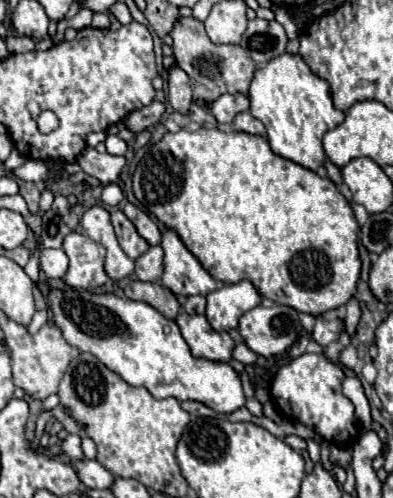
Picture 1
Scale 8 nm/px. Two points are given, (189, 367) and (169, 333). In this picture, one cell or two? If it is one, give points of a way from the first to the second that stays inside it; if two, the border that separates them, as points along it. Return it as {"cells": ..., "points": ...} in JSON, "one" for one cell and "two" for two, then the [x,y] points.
{"cells":"one","points":[[180,350]]}

